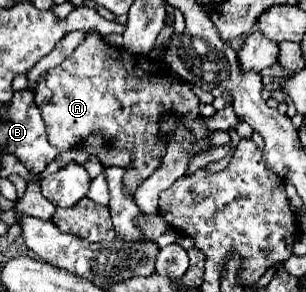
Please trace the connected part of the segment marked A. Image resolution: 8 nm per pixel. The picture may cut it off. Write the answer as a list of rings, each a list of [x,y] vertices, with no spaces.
[[[91,31],[61,65],[49,69],[47,75],[37,81],[33,93],[47,125],[49,141],[59,151],[81,147],[87,137],[99,133],[107,145],[131,153],[131,165],[125,167],[123,181],[127,195],[133,195],[135,189],[161,167],[167,143],[179,127],[185,127],[195,137],[195,153],[213,147],[209,143],[211,131],[203,125],[199,113],[201,101],[191,85],[177,73],[171,73],[165,63],[151,57],[145,59],[121,47],[111,47],[97,31]]]

